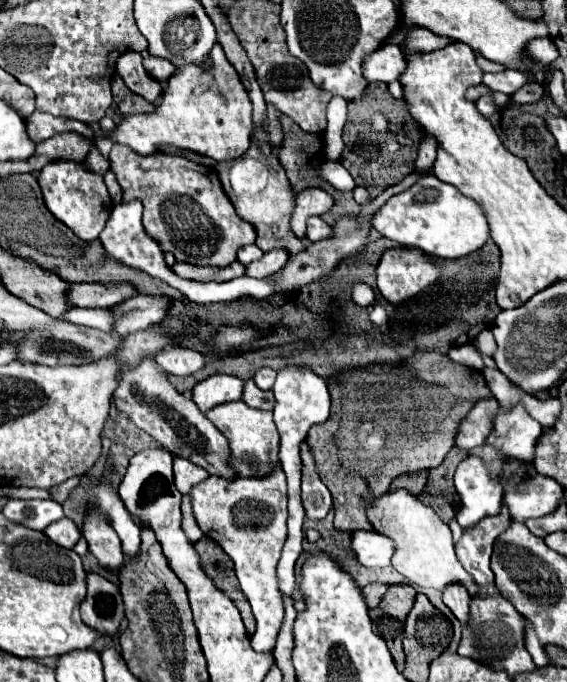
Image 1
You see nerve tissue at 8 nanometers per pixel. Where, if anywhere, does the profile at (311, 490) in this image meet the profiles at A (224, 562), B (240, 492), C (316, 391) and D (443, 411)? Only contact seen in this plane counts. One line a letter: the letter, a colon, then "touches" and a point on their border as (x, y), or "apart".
A: apart
B: apart
C: touches (301, 480)
D: touches (327, 489)

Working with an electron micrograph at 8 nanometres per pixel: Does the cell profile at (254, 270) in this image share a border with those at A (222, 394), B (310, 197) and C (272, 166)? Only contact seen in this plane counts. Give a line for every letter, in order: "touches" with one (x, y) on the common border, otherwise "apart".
A: apart
B: apart
C: touches (280, 248)

